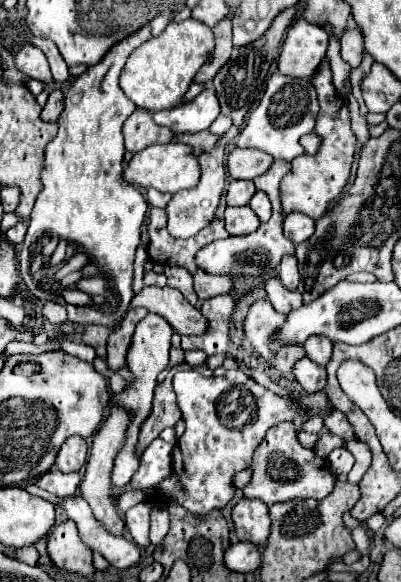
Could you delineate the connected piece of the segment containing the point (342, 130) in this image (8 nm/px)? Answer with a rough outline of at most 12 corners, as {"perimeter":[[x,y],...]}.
{"perimeter":[[329,62],[313,78],[321,110],[315,156],[281,180],[285,214],[321,218],[345,188],[353,154],[349,110]]}

